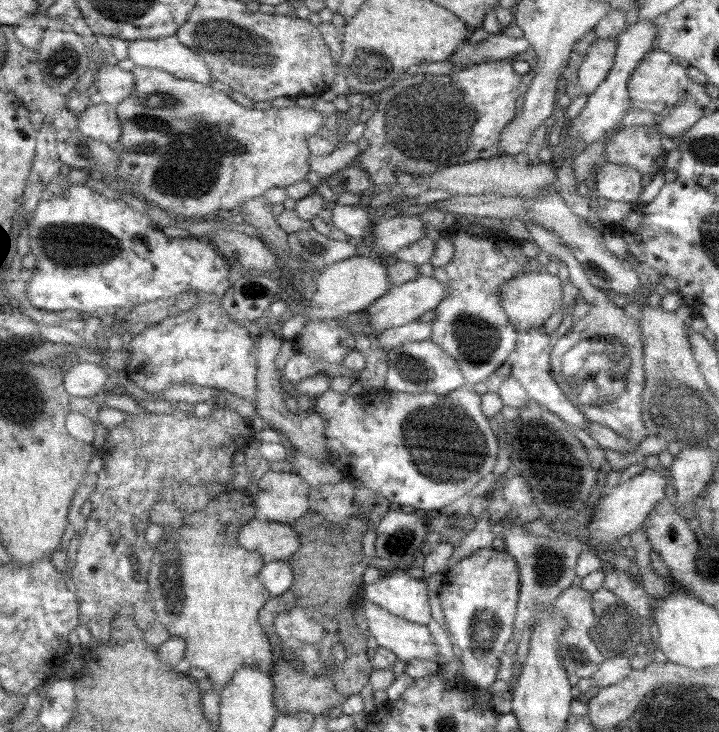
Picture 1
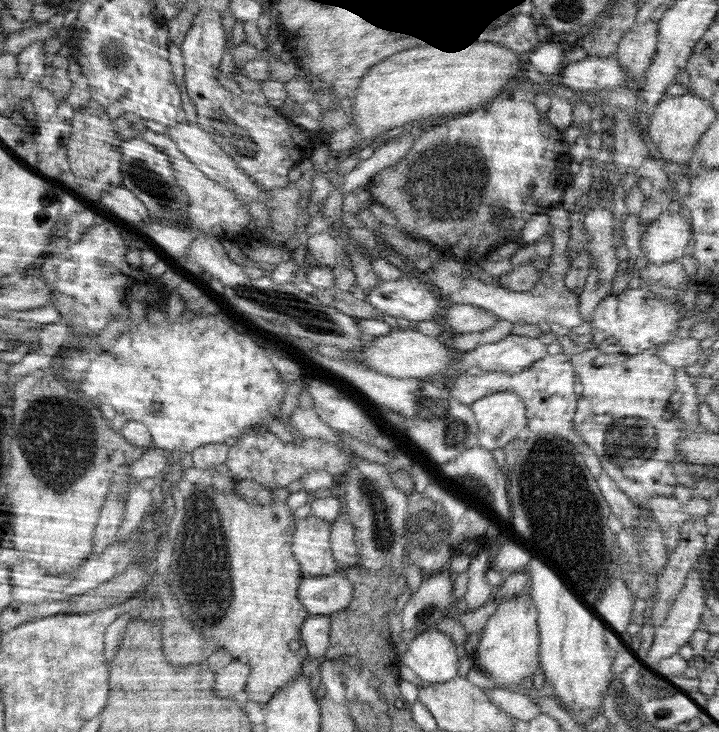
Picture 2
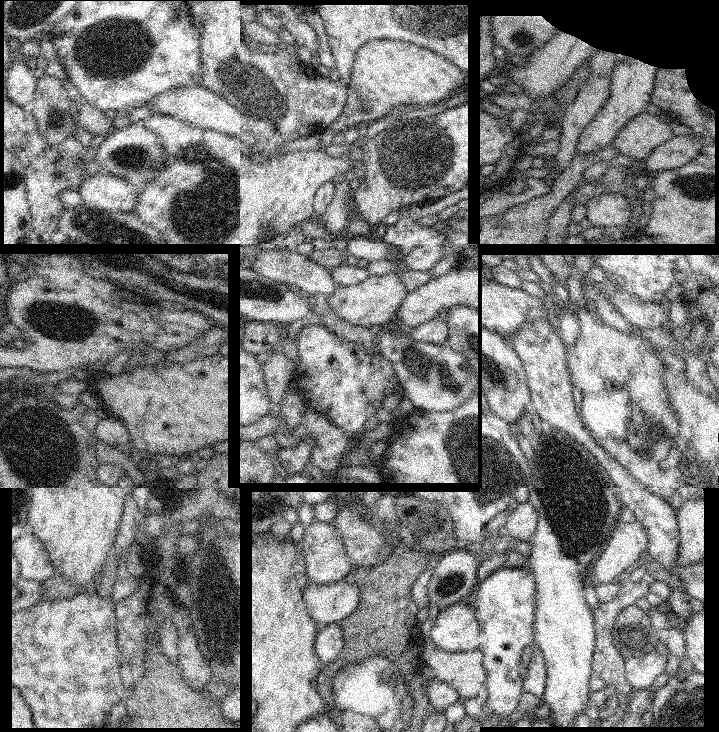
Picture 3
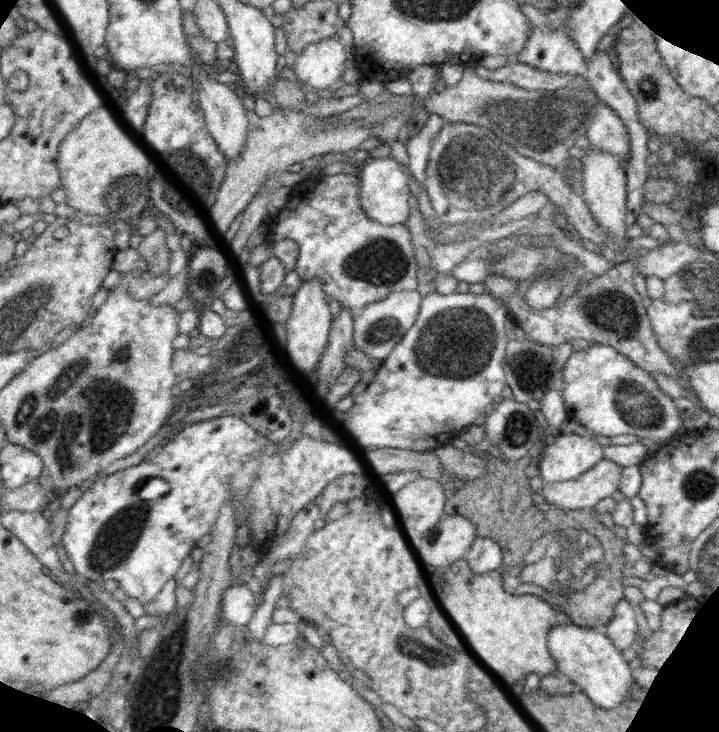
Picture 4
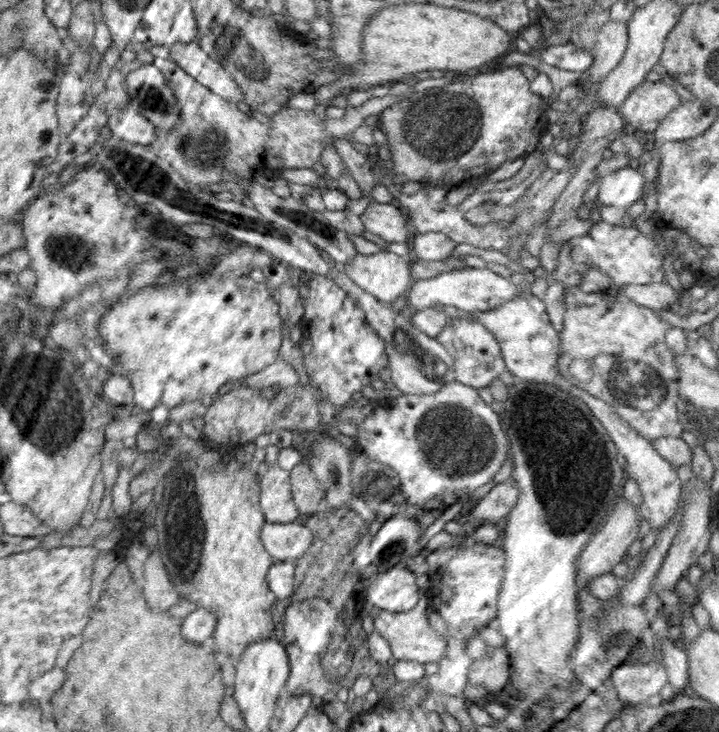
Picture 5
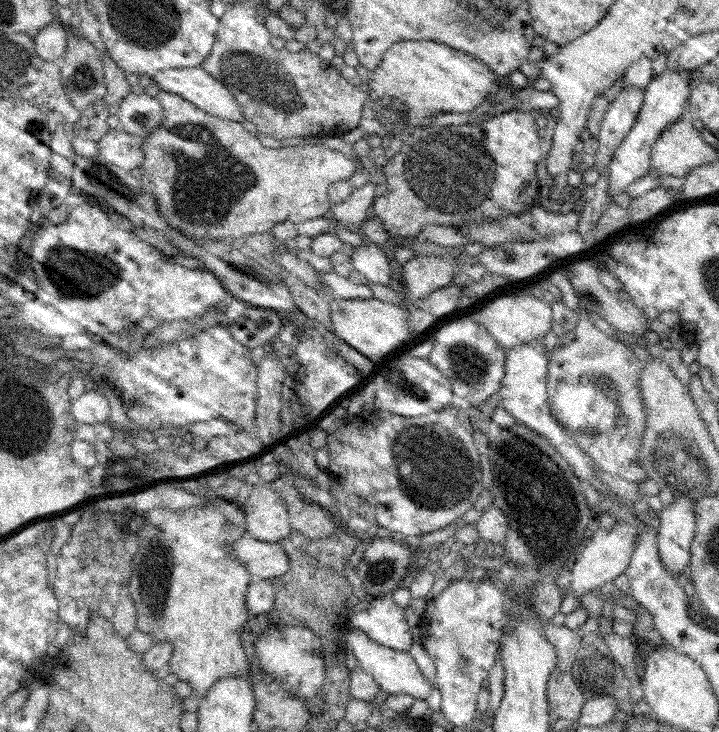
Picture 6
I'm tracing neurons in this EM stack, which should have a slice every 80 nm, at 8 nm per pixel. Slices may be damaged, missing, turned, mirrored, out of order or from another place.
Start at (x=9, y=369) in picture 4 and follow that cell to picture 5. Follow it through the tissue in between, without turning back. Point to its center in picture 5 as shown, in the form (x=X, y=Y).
(x=191, y=59)

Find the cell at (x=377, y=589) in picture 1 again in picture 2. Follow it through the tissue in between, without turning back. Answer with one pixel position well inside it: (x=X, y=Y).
(x=431, y=656)

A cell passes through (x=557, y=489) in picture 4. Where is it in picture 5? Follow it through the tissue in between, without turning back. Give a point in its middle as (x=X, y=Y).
(x=409, y=636)

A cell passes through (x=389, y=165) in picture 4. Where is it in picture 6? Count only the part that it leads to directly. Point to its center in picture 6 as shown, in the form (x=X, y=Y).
(x=514, y=319)

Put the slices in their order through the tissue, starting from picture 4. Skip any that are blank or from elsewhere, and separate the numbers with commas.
4, 1, 6, 3, 5, 2

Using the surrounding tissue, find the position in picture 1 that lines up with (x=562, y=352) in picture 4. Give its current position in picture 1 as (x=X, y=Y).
(x=488, y=538)

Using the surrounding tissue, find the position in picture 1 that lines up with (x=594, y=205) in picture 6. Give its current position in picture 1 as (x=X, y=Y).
(x=577, y=144)

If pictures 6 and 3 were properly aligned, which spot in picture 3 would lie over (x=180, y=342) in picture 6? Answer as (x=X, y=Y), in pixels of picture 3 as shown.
(x=178, y=373)

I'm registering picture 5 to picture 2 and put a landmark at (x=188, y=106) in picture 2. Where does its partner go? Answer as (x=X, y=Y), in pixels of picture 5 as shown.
(x=201, y=30)

